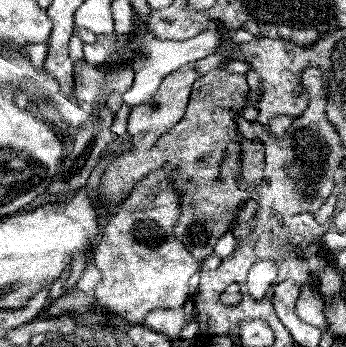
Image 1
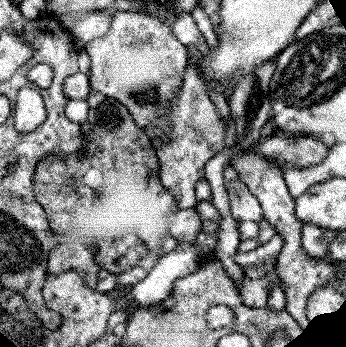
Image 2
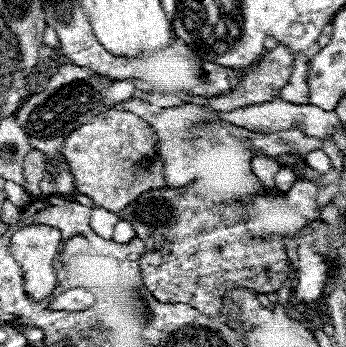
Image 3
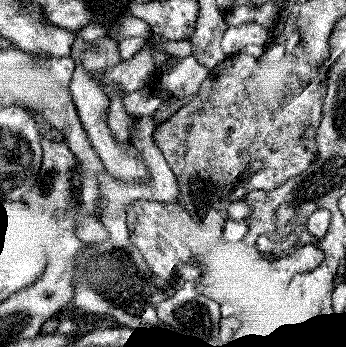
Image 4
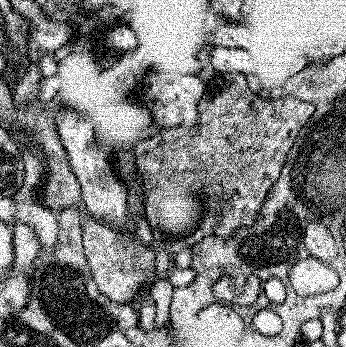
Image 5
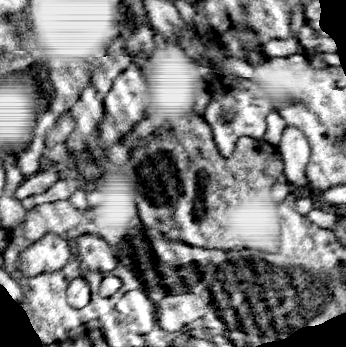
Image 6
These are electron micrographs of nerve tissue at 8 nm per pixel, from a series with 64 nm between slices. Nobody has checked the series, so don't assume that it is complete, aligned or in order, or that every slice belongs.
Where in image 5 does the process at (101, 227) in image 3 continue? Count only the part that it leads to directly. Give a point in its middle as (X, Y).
(181, 278)

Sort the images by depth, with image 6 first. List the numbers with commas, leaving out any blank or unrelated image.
6, 5, 4, 3, 2, 1

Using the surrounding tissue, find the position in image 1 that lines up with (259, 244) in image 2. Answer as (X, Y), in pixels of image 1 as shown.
(90, 34)

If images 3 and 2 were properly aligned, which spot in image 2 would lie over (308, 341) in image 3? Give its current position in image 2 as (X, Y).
(96, 323)

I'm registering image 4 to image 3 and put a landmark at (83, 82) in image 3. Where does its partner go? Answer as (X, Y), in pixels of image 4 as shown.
(98, 277)

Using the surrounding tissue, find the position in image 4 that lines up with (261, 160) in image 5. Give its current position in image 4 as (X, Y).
(295, 112)

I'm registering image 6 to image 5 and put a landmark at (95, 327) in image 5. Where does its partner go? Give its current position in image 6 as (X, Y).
(8, 145)

